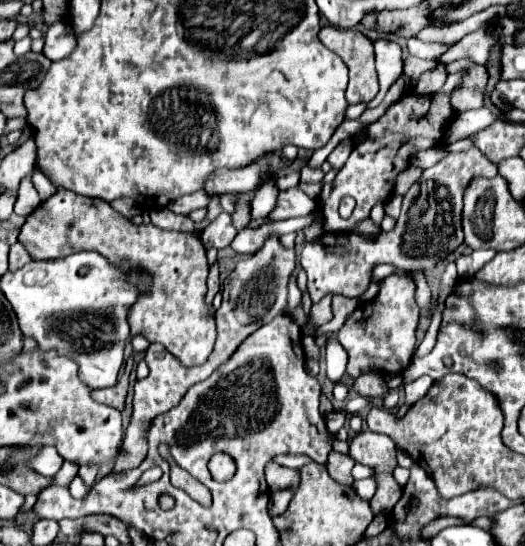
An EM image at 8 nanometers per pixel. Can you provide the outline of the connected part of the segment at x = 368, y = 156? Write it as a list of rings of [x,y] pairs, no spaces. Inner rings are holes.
[[[404,94],[398,102],[394,102],[382,118],[378,118],[374,124],[366,128],[362,144],[358,144],[356,150],[352,150],[348,162],[342,166],[338,176],[332,182],[324,184],[320,194],[320,212],[324,216],[324,228],[340,232],[352,228],[356,222],[366,220],[376,200],[388,200],[388,196],[394,190],[396,176],[408,166],[408,158],[420,150],[436,146],[442,140],[444,126],[450,122],[452,114],[454,112],[450,106],[450,94]],[[344,196],[352,196],[356,200],[356,208],[348,220],[340,218],[338,214],[338,202]]]

